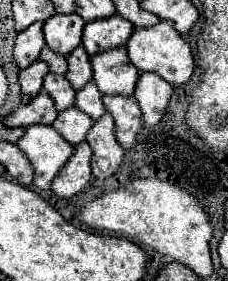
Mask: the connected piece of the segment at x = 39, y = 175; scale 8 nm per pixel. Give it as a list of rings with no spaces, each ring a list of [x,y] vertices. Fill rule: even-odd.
[[[45,124],[27,126],[25,134],[17,140],[17,146],[33,164],[33,184],[41,190],[51,188],[51,180],[73,154],[73,146],[59,132],[55,132],[53,126]]]

